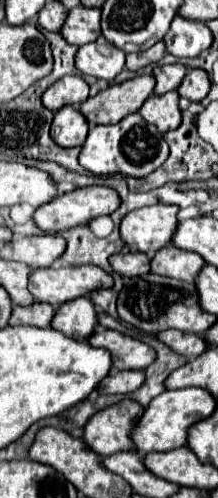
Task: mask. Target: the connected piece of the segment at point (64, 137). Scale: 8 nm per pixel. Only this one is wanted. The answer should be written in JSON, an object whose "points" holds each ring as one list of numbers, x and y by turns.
{"points":[[65,105,55,113,55,119,51,125,51,137,57,145,61,147,83,145,87,131,89,131,87,121,75,107]]}

